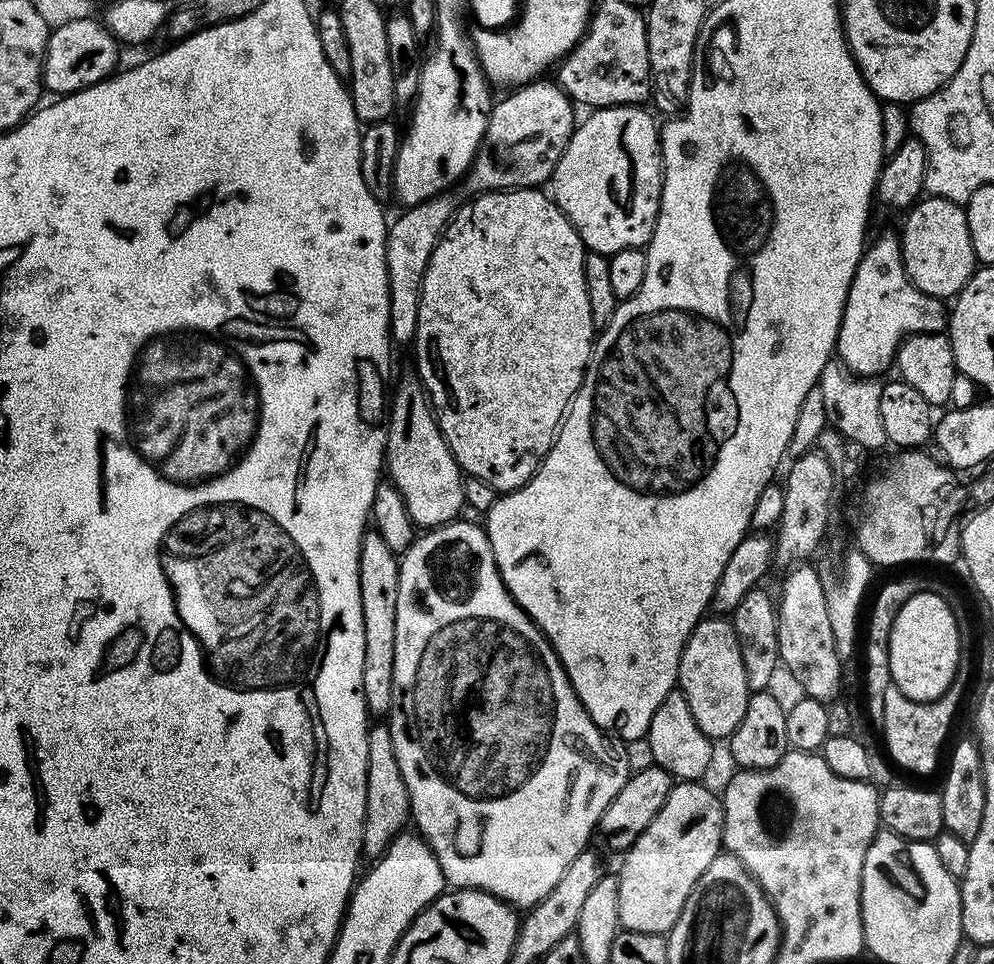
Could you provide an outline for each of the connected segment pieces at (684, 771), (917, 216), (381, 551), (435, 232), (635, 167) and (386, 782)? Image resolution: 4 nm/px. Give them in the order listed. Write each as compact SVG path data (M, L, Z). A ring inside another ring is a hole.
M678 690L666 694L666 698L662 698L662 706L658 706L658 710L654 710L654 718L650 718L650 726L648 727L647 744L648 752L652 755L651 763L657 768L666 770L680 782L699 781L704 778L707 772L709 775L714 764L713 741L704 736L702 730L698 730L698 722L694 722L694 714L690 714L690 706L686 706L686 698Z
M925 195L907 209L905 216L908 217L904 220L904 229L899 229L898 235L910 282L931 296L955 298L978 267L964 208L955 200Z
M365 531L360 543L358 578L362 598L362 626L364 627L364 661L362 662L362 686L369 713L391 713L394 698L394 638L398 618L398 578L400 561L398 554L386 546L382 534Z
M451 195L436 196L421 204L414 204L403 209L404 213L388 226L386 242L386 266L388 267L388 293L390 294L390 322L388 335L397 345L411 345L416 338L418 326L418 306L424 285L424 271L432 257L432 249L440 240L440 235L447 228L454 215L454 203Z
M625 106L623 108L598 108L587 113L588 117L581 119L572 129L572 137L568 139L566 150L562 158L558 158L558 166L554 170L550 181L550 195L562 210L562 214L574 226L579 234L580 241L590 252L601 252L603 256L611 256L618 250L627 248L644 248L652 239L652 232L656 229L656 215L660 212L660 190L664 178L664 158L660 155L660 128L656 124L657 117L651 111L647 112L644 106Z
M373 723L368 729L368 753L366 754L366 818L362 826L361 853L365 857L379 858L390 842L409 827L412 815L410 794L406 790L406 778L398 770L398 758L394 758L394 742L387 723Z

